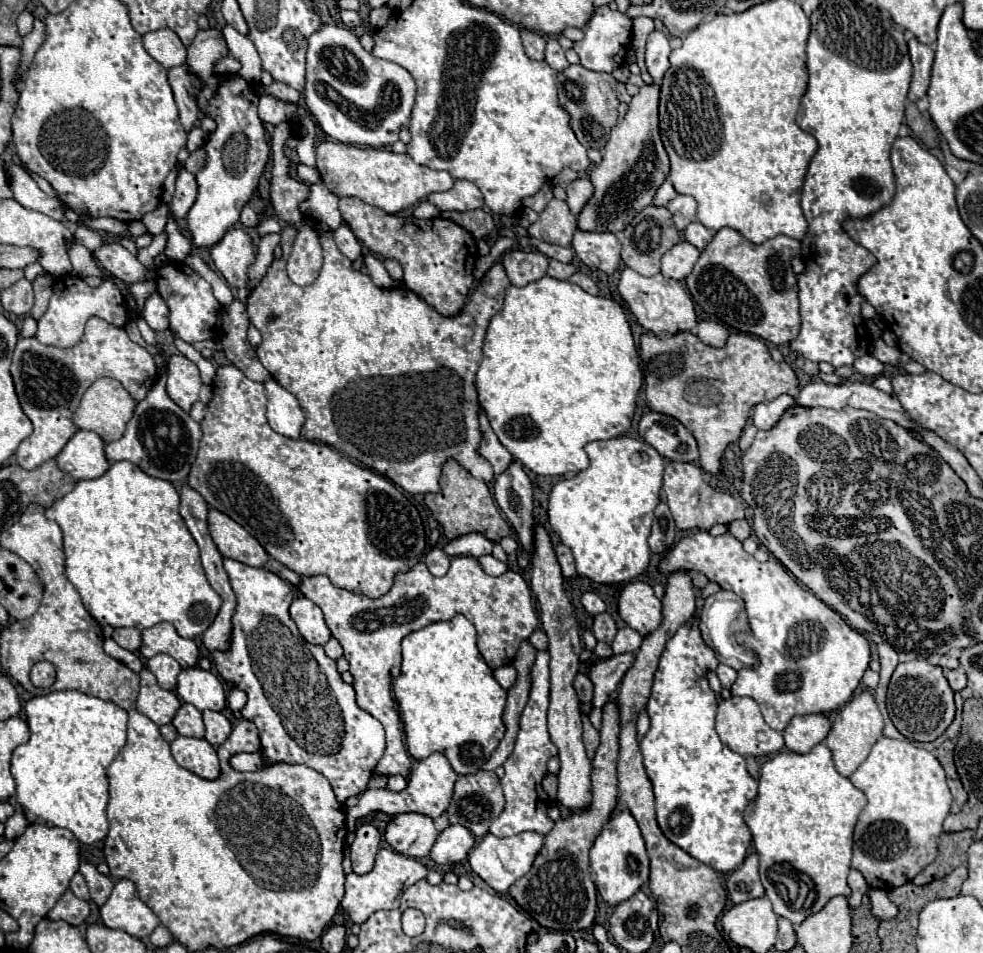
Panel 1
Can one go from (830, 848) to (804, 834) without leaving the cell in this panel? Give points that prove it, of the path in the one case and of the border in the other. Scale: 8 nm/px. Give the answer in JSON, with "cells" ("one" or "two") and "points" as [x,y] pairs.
{"cells":"one","points":[[816,844]]}

